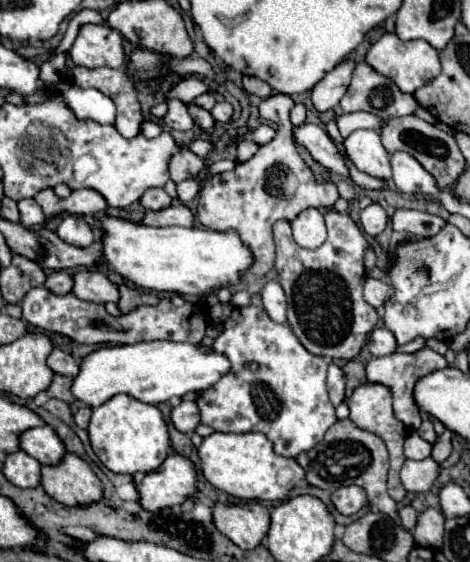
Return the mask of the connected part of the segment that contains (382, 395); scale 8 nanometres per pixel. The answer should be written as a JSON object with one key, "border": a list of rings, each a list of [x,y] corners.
{"border":[[[365,382],[365,384],[359,384],[351,396],[345,398],[345,404],[349,406],[351,414],[349,418],[363,430],[369,430],[369,432],[375,432],[377,436],[383,438],[387,450],[389,450],[389,460],[391,460],[391,468],[389,468],[389,482],[387,482],[387,492],[389,496],[395,500],[395,502],[401,502],[405,498],[405,488],[401,486],[399,482],[399,470],[405,462],[405,454],[403,454],[403,440],[405,440],[405,434],[407,434],[407,426],[395,418],[393,414],[393,396],[391,396],[391,390],[383,384],[373,384],[373,382]]]}

